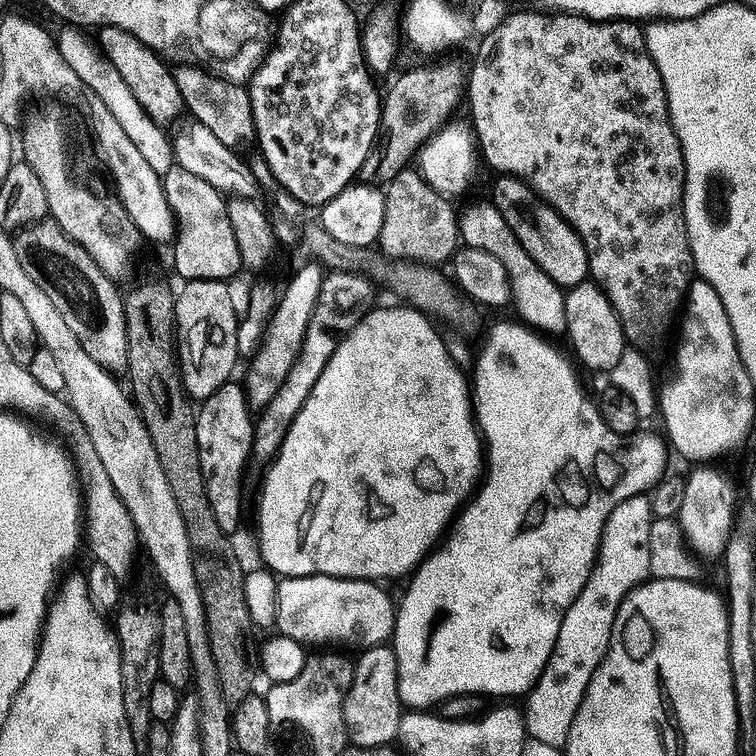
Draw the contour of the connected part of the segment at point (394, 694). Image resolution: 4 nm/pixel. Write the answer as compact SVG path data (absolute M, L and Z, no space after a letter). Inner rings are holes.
M392 646L369 648L359 653L360 660L355 661L354 682L349 684L344 698L344 726L346 736L358 748L387 748L395 745L400 738L400 723L406 709L400 702L398 690L398 658Z

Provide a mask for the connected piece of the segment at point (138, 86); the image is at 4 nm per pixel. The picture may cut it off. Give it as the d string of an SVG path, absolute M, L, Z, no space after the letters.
M104 27L99 31L98 44L104 54L120 71L124 81L132 90L150 117L159 124L176 119L184 110L184 100L180 94L175 75L166 68L167 64L155 51L148 48L141 40L121 28Z

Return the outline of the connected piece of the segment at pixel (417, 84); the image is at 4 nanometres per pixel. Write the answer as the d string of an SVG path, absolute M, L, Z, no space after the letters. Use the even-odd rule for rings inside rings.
M458 63L438 64L418 68L402 75L385 93L381 107L382 162L378 168L378 181L387 186L404 172L420 149L449 121L456 106L466 92L468 72Z

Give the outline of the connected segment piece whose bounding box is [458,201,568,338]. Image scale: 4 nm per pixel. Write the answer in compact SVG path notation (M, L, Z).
M474 202L465 212L458 216L460 222L460 238L465 248L482 250L493 258L498 258L502 266L506 266L506 274L510 278L512 287L512 304L521 321L536 332L549 338L563 337L567 333L566 326L566 292L560 287L530 254L526 254L526 246L518 242L518 234L510 230L510 222L502 218L502 210L498 210L496 203Z

